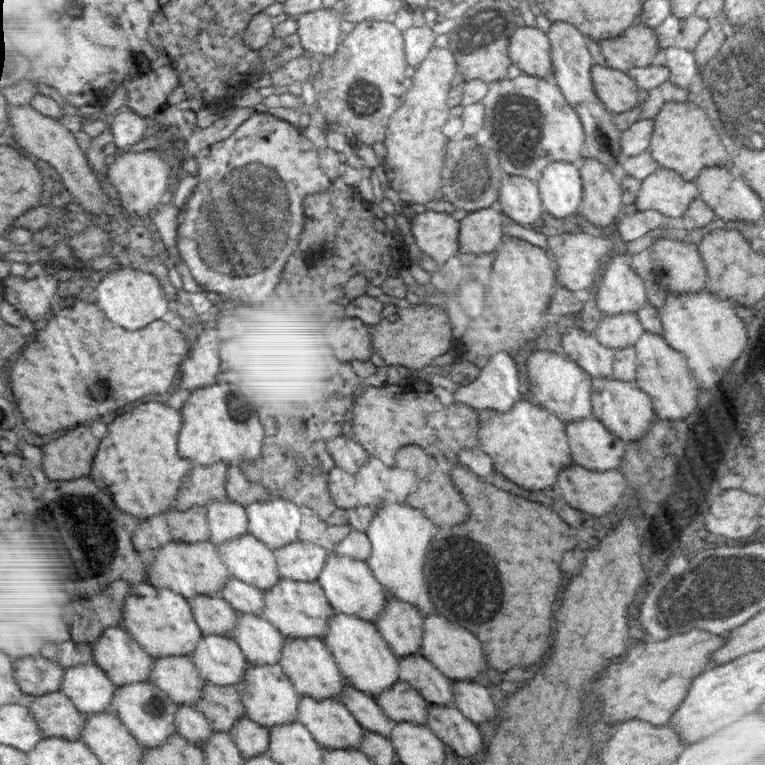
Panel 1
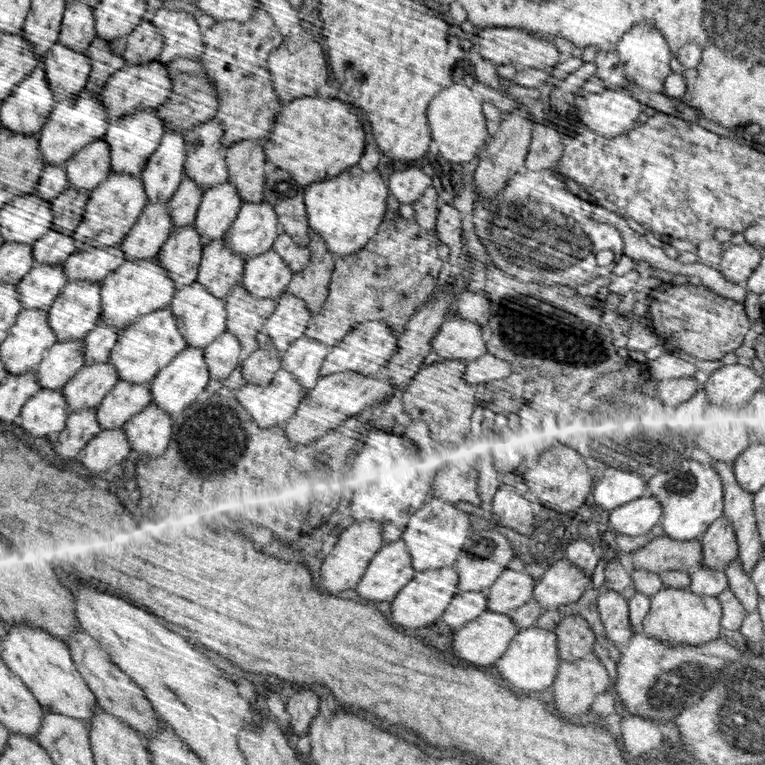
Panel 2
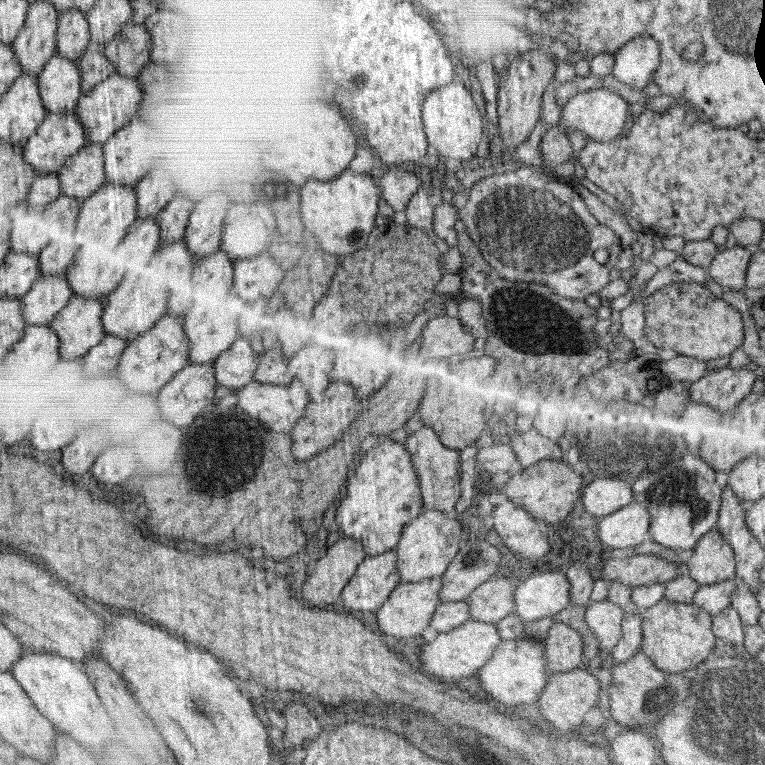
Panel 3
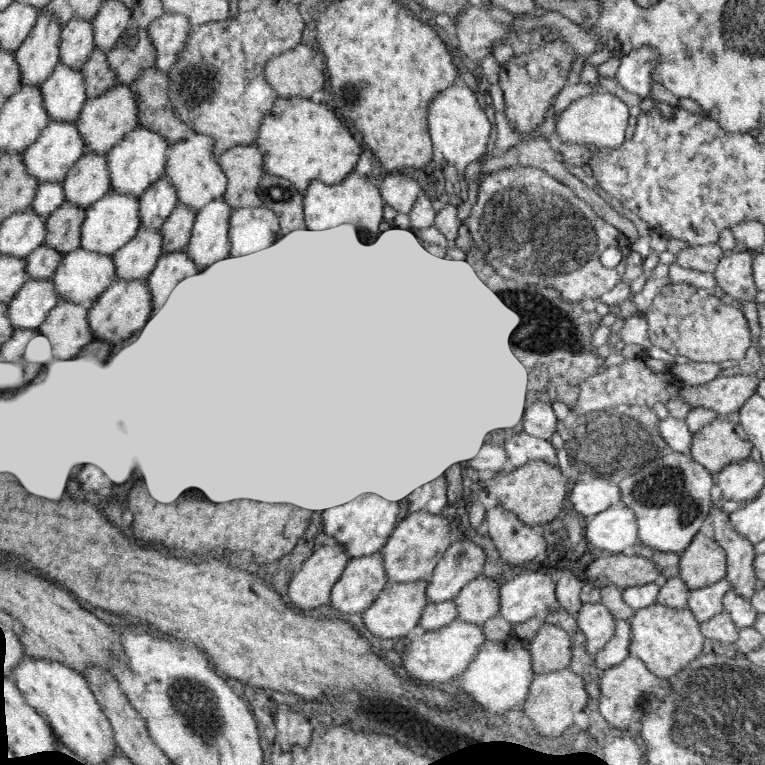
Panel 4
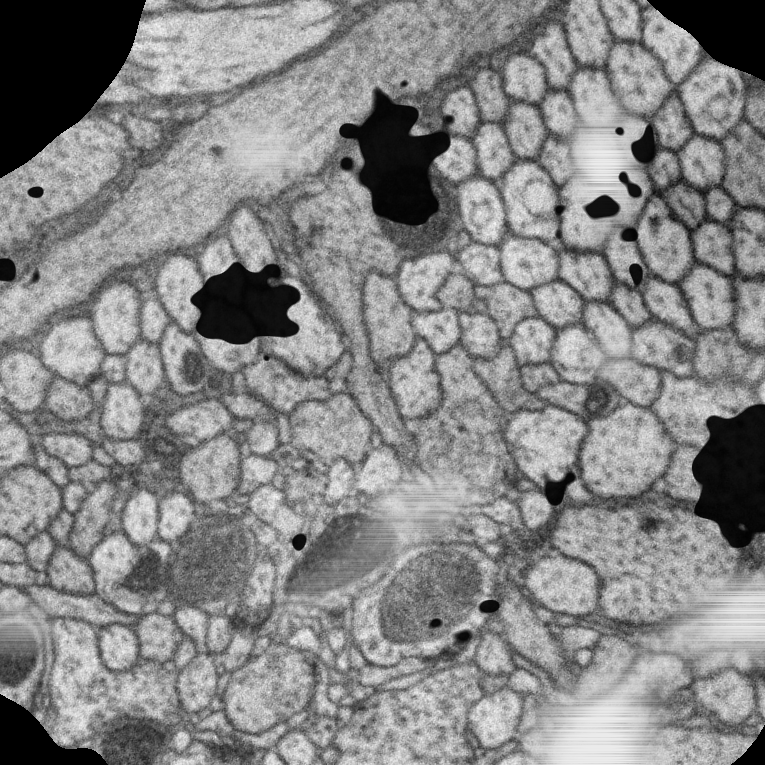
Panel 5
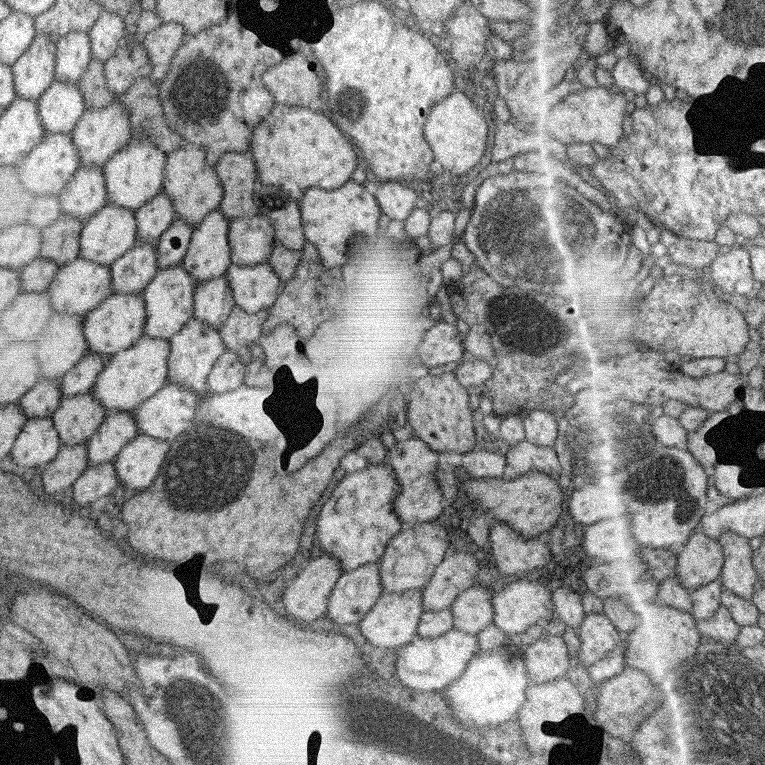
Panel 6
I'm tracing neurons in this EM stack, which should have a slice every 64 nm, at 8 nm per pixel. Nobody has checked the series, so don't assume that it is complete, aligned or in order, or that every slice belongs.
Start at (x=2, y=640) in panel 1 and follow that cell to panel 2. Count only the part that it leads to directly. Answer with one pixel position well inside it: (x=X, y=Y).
(x=119, y=14)

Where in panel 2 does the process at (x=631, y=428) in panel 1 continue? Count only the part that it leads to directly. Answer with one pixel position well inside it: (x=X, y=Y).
(x=424, y=600)

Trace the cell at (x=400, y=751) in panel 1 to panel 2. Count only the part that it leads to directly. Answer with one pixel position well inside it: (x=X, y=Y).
(x=44, y=416)

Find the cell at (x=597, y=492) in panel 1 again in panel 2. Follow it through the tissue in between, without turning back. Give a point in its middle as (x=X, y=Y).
(x=346, y=566)

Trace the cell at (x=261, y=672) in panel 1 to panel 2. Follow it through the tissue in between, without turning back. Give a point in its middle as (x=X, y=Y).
(x=96, y=265)

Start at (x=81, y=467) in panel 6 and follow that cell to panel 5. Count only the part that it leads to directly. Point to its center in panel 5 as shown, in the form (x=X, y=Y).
(x=492, y=105)

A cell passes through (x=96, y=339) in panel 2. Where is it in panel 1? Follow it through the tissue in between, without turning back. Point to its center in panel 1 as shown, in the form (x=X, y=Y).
(x=371, y=715)

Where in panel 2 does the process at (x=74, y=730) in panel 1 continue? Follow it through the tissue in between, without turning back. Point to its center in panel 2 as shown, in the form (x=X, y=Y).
(x=43, y=30)

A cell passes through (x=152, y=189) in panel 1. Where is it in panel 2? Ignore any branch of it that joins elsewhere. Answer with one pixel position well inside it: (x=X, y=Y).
(x=613, y=111)

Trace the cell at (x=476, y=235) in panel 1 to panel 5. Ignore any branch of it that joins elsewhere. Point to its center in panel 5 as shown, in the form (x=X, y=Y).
(x=256, y=469)

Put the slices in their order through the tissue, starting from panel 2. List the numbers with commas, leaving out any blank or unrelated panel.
2, 5, 3, 4, 6, 1

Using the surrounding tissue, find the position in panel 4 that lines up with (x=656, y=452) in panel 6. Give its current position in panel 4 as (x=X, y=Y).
(x=657, y=458)

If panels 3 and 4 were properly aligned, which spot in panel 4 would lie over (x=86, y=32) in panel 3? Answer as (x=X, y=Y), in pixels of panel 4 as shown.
(x=94, y=34)

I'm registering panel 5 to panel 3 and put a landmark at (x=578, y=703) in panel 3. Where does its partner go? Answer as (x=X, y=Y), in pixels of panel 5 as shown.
(x=13, y=379)

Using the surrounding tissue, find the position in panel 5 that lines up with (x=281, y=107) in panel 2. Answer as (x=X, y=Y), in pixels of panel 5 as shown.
(x=667, y=446)

